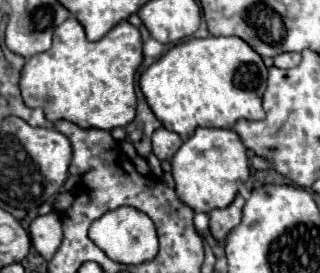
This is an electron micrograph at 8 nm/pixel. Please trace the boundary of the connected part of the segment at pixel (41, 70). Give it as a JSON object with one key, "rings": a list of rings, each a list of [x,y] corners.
{"rings":[[[70,17],[56,27],[52,47],[26,61],[20,73],[22,99],[30,109],[40,107],[50,123],[66,119],[82,129],[102,131],[126,127],[134,119],[136,111],[134,75],[140,63],[140,31],[128,21],[118,23],[100,41],[90,43],[82,25]]]}

